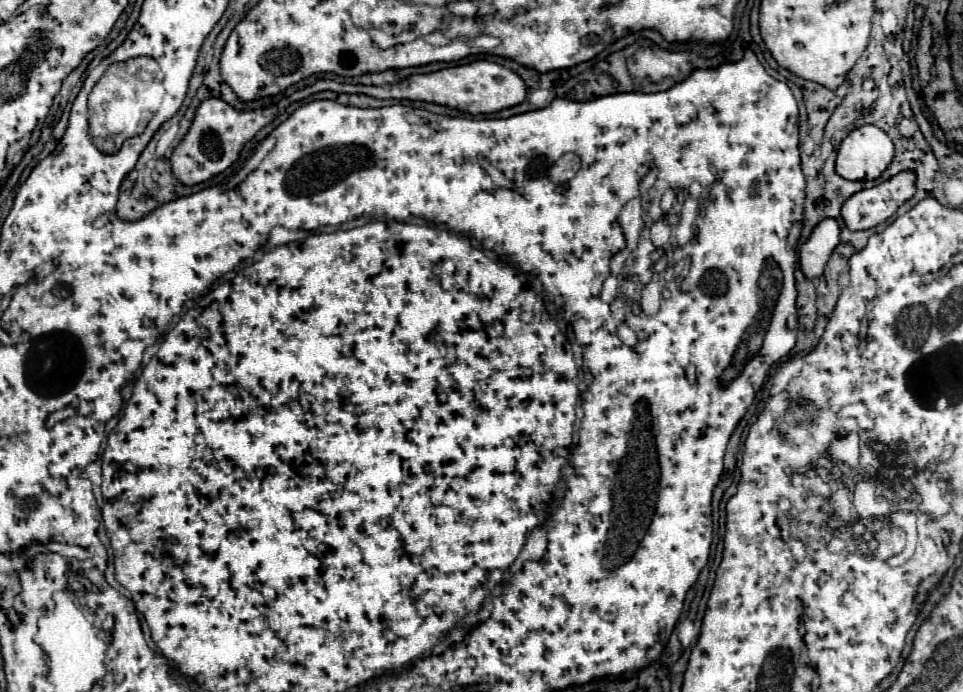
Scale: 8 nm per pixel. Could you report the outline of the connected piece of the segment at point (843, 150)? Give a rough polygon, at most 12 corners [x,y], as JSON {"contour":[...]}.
{"contour":[[876,125],[854,129],[838,147],[836,173],[880,177],[894,143]]}

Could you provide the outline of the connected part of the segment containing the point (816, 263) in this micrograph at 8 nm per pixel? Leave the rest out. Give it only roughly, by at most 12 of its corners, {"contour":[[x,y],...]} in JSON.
{"contour":[[824,219],[800,249],[808,279],[820,277],[838,245],[838,223]]}

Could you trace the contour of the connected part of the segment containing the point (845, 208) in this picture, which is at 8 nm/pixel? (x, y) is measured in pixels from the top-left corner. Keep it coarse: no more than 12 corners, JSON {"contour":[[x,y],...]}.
{"contour":[[914,173],[854,193],[842,205],[850,231],[884,223],[914,195]]}

